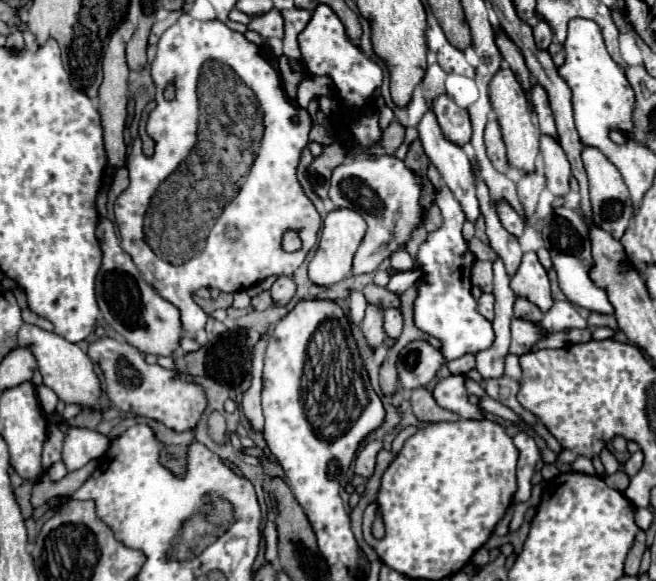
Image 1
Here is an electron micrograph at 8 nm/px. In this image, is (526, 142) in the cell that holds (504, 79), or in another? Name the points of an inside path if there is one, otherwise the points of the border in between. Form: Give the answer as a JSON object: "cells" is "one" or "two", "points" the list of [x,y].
{"cells":"one","points":[[513,111]]}

